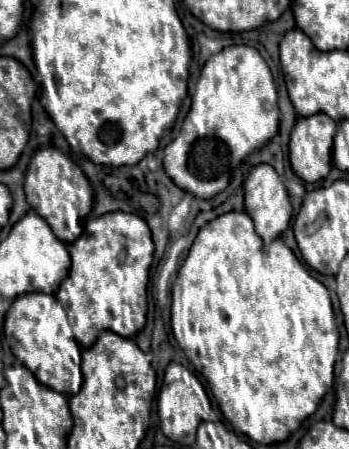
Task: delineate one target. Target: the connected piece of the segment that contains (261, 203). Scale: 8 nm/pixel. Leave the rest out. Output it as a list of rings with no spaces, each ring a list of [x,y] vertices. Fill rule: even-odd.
[[[269,164],[255,166],[251,170],[251,174],[245,178],[243,190],[245,190],[245,212],[253,218],[255,232],[263,238],[265,244],[269,244],[271,240],[275,240],[289,226],[289,220],[291,220],[289,194],[285,190],[279,174],[275,172],[275,168],[269,166]]]

